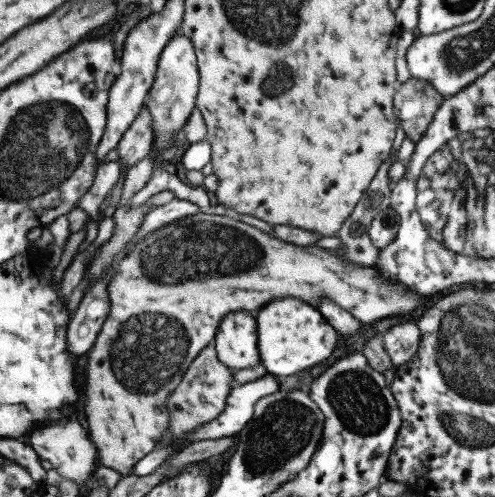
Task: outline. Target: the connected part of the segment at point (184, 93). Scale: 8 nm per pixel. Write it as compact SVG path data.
M173 35L158 56L156 73L148 90L147 100L143 104L150 112L150 125L154 134L150 152L152 159L156 160L156 155L159 159L161 150L171 148L173 132L179 130L191 114L195 107L197 91L198 70L193 45L186 36Z

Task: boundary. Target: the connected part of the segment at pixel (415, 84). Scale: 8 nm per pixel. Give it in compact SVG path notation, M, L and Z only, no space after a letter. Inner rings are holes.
M409 77L405 82L397 84L392 96L393 112L399 118L405 136L413 143L421 138L443 99L442 94L426 80Z

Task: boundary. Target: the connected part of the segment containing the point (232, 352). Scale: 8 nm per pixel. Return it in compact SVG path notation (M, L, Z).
M229 312L229 316L220 320L211 343L215 349L217 360L227 369L253 369L260 364L255 320L245 312L233 312L233 314Z

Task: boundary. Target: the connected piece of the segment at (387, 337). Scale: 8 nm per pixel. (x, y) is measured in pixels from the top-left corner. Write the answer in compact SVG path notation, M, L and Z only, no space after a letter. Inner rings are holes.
M411 321L395 323L381 335L385 352L393 367L407 362L416 354L420 332L415 323Z

